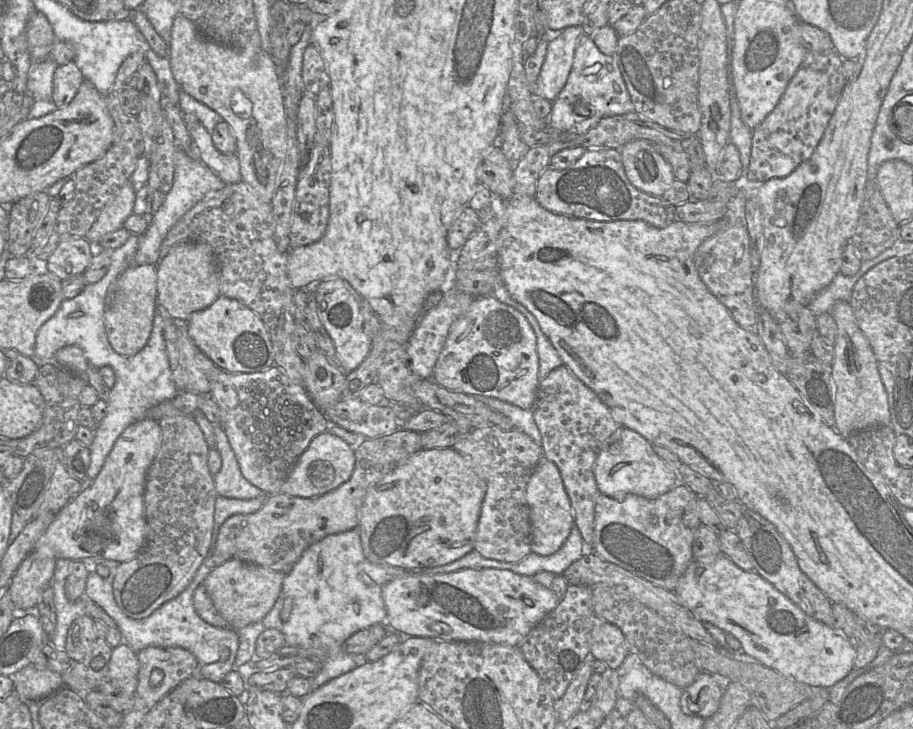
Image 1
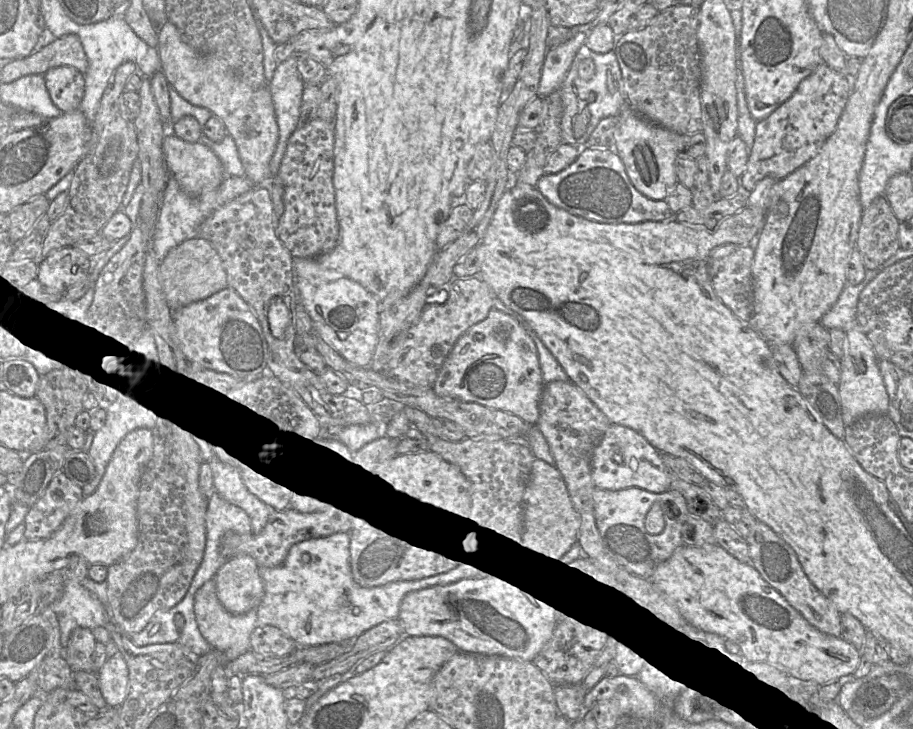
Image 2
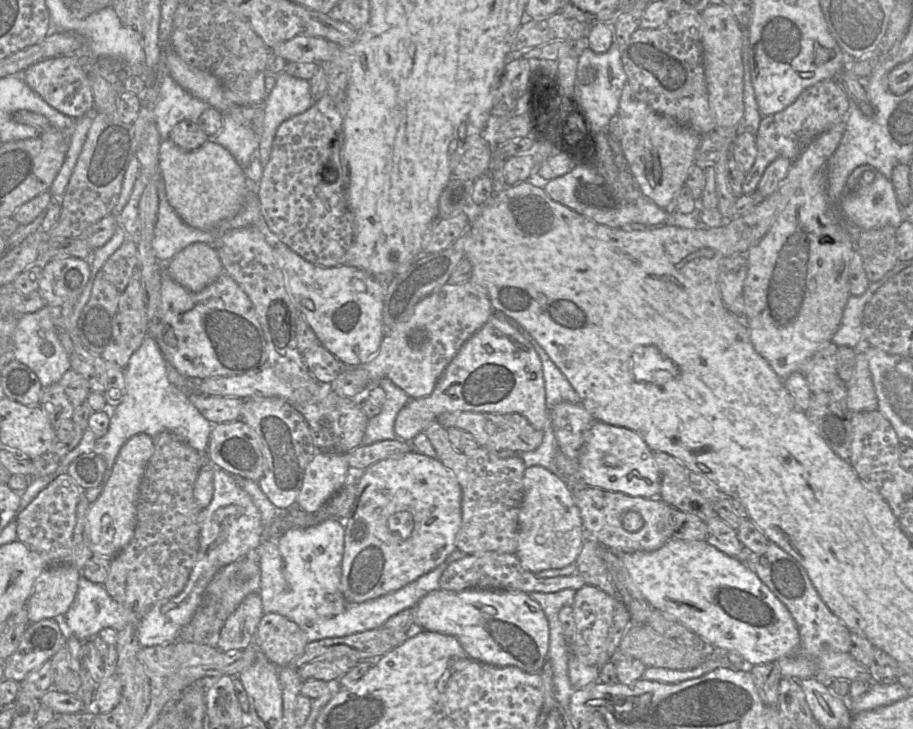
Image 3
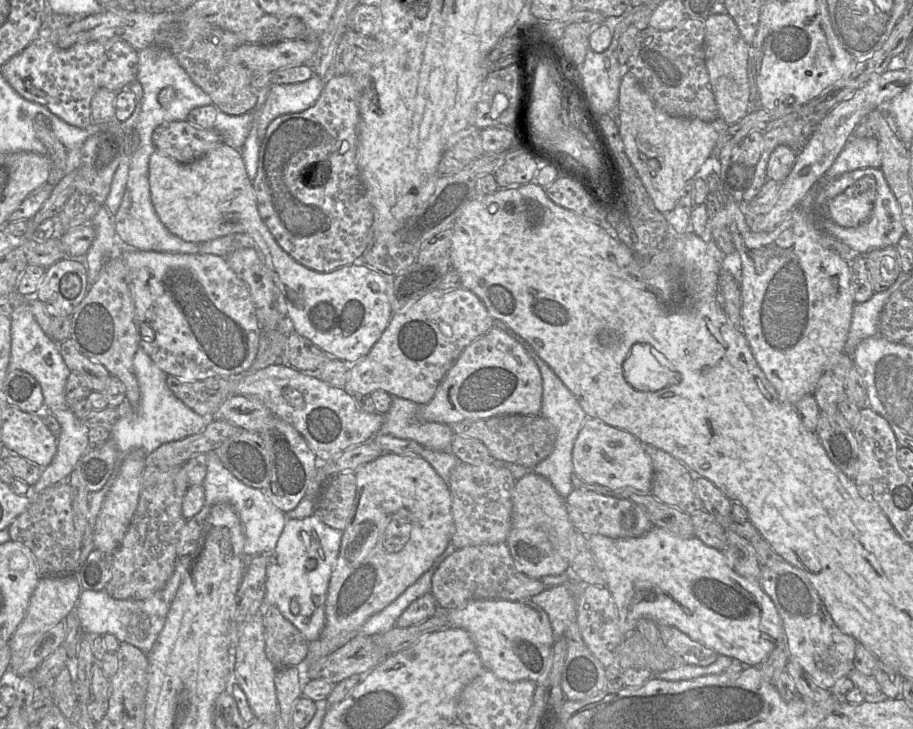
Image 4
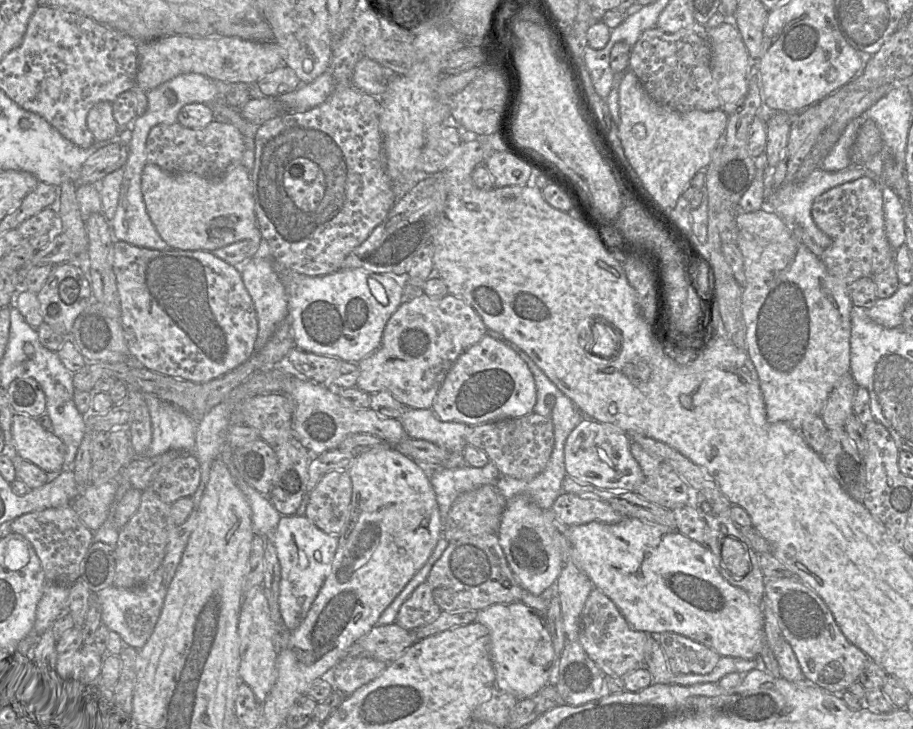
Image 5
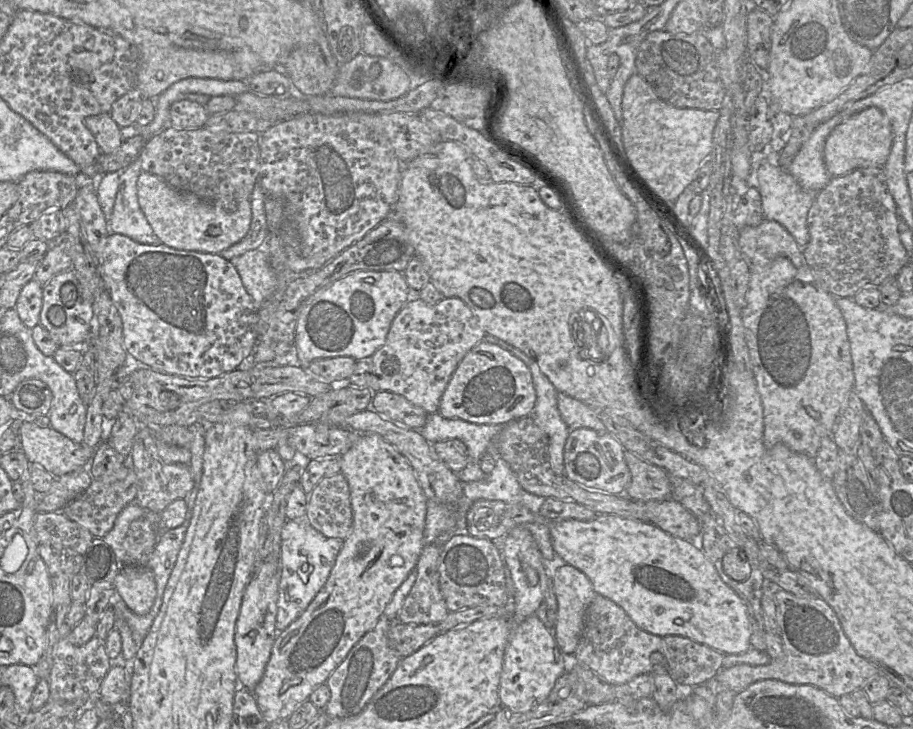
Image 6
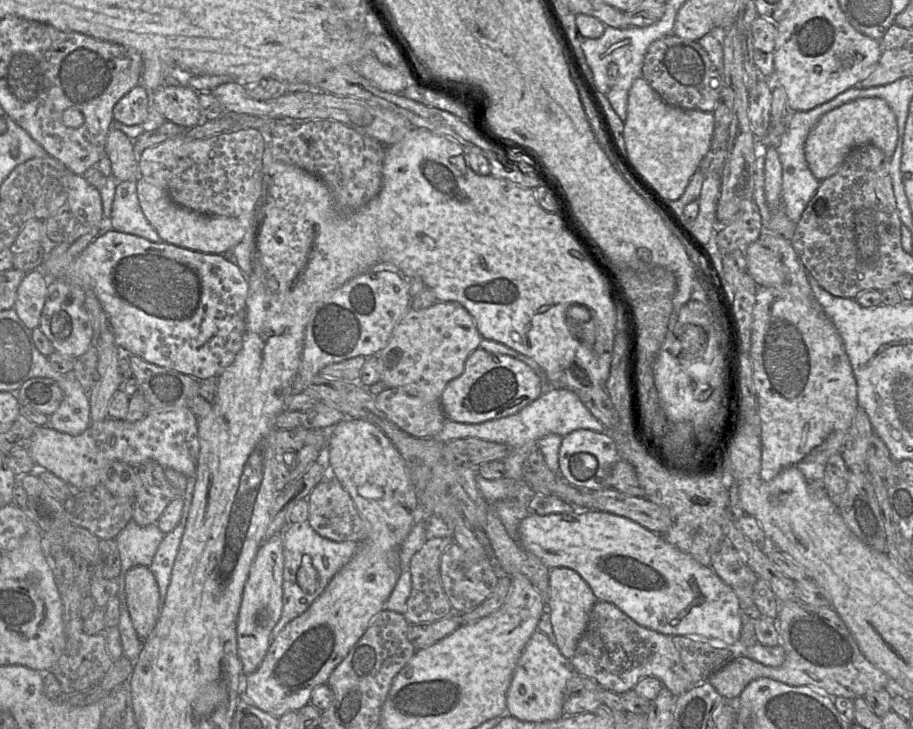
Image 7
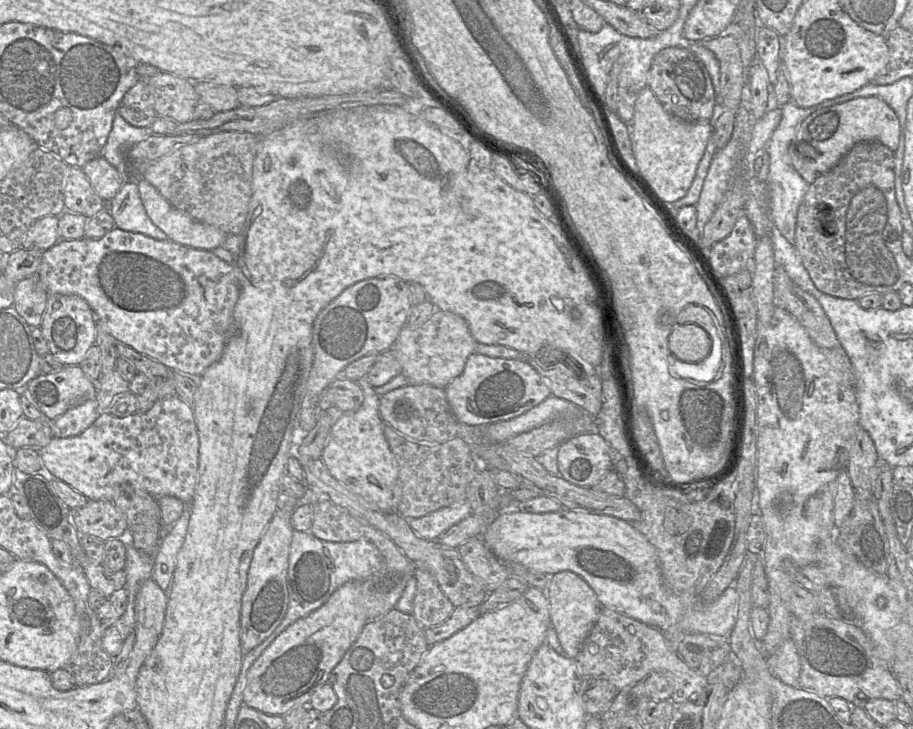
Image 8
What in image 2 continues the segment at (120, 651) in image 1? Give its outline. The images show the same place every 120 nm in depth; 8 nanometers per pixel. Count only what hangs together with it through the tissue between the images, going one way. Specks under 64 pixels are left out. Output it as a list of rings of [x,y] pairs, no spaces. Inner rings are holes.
[[[118,652],[107,659],[97,676],[108,707],[119,708],[129,691],[129,670],[123,656]]]

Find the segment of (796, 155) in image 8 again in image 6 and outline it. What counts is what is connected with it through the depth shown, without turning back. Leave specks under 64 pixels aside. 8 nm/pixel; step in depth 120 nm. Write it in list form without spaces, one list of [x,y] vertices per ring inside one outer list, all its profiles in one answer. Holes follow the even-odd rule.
[[[869,107],[837,125],[825,141],[823,159],[833,177],[841,177],[855,169],[884,168],[893,144],[893,129],[888,117],[877,107]]]

